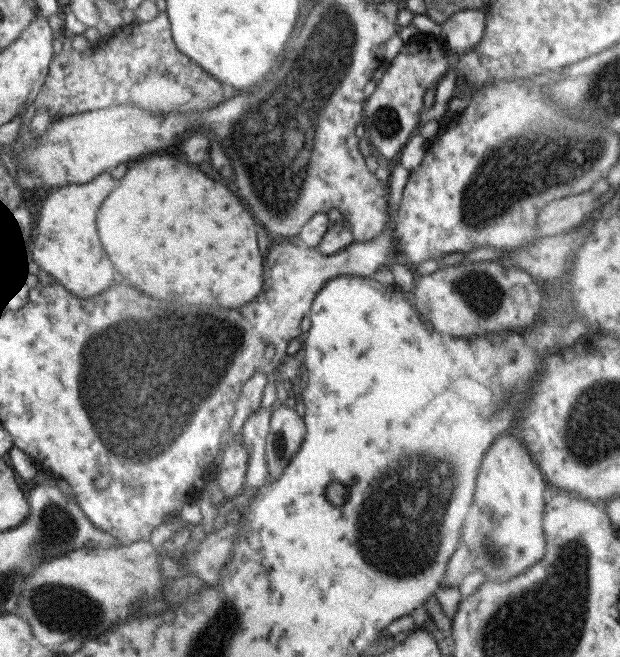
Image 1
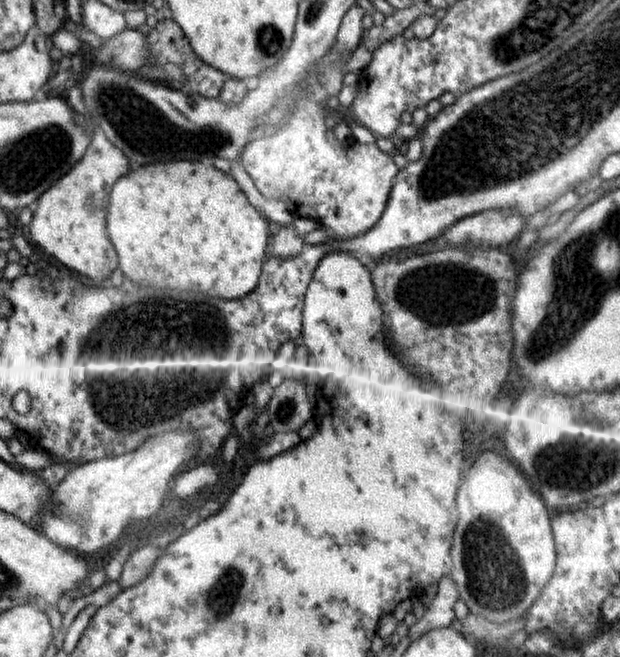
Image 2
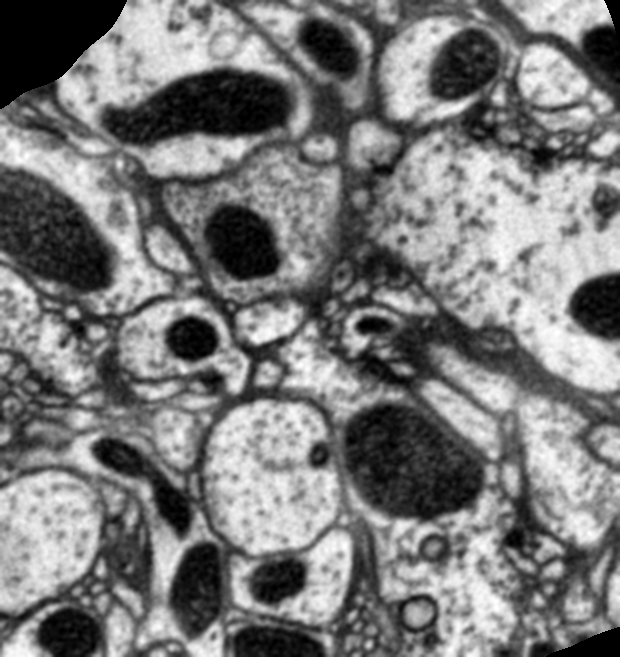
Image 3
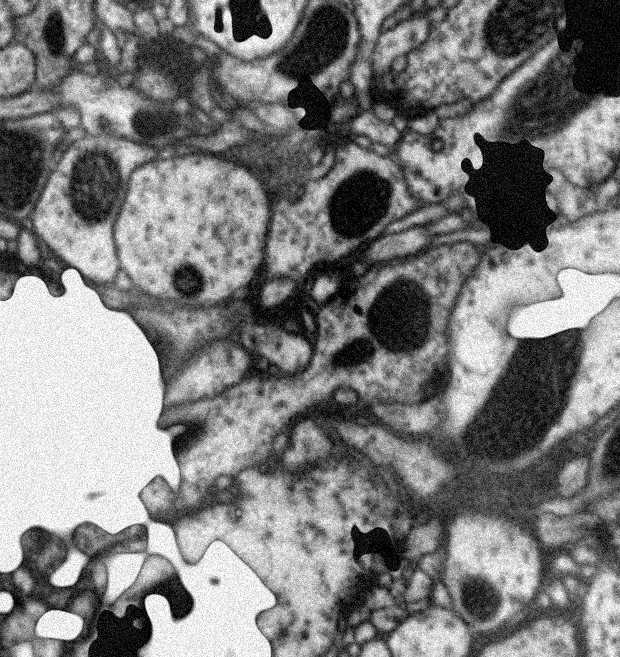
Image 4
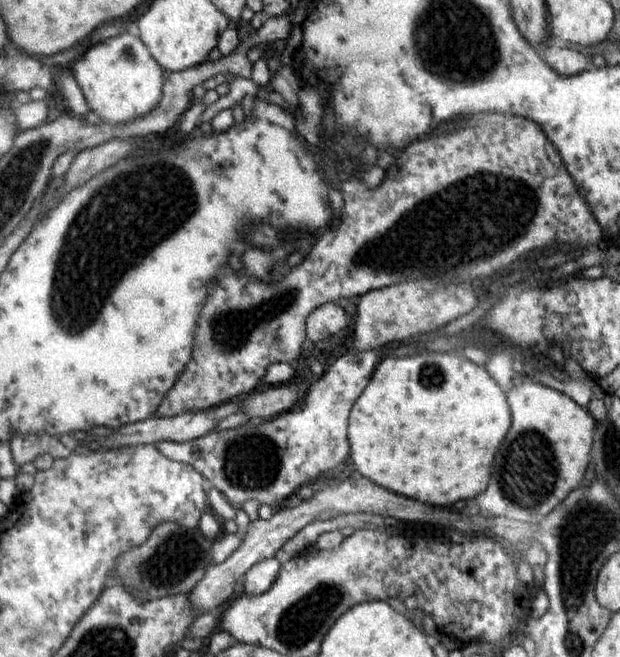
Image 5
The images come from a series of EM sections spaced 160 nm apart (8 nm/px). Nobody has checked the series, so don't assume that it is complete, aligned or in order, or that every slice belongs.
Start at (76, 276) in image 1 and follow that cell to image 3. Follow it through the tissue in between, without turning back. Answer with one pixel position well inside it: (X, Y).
(310, 586)

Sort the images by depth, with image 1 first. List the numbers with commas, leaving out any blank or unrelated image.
1, 2, 3, 4, 5

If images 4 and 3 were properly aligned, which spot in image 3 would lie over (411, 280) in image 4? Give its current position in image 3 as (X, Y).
(223, 258)

